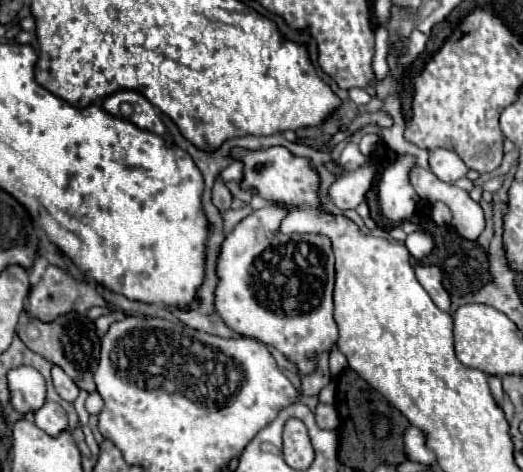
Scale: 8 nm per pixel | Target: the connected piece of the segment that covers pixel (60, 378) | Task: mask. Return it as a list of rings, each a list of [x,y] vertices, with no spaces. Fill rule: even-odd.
[[[52,366],[52,378],[54,378],[54,388],[60,394],[60,398],[74,402],[78,396],[78,386],[70,380],[70,376],[66,376],[66,372],[62,372],[62,368]]]

